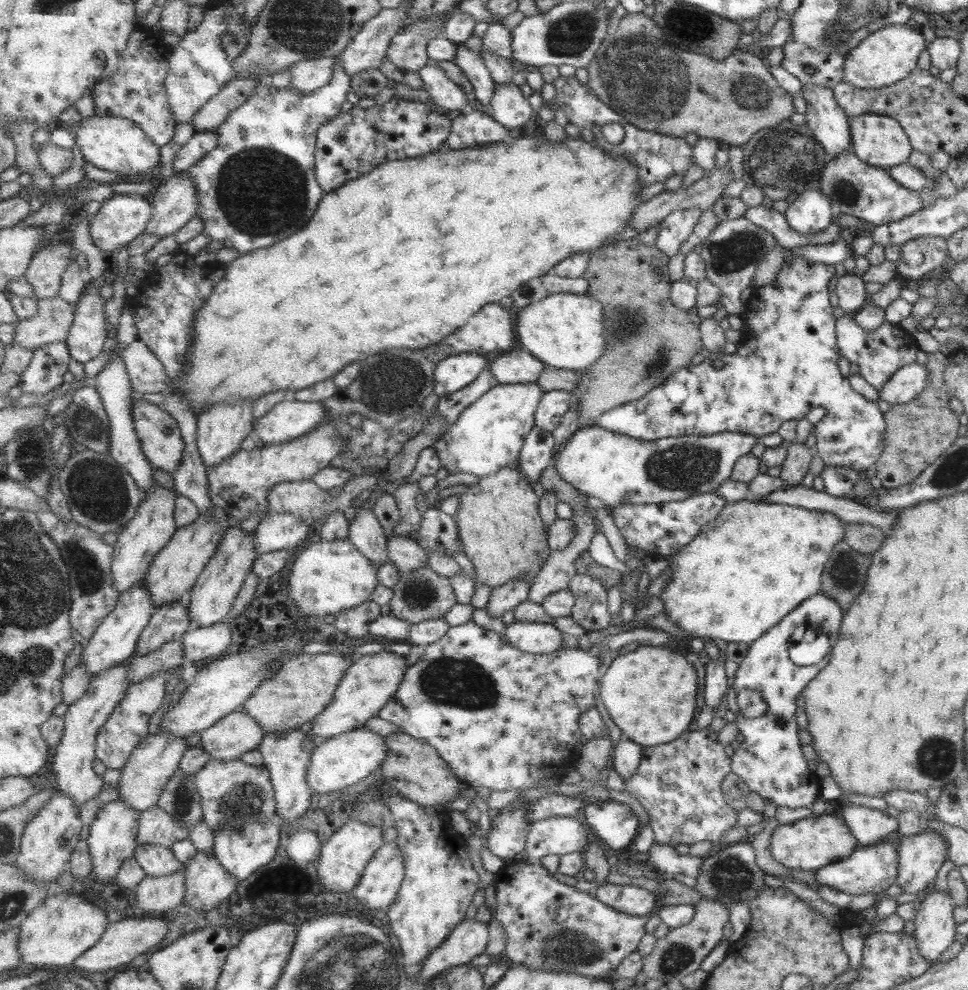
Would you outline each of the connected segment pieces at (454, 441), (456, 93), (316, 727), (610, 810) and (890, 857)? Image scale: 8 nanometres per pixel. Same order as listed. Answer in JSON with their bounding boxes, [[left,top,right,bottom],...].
[[435,382,545,478],[419,63,469,115],[307,651,408,742],[585,800,643,849],[815,841,898,895]]

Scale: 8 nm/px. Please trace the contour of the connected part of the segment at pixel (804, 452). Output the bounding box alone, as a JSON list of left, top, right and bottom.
[779,443,812,489]

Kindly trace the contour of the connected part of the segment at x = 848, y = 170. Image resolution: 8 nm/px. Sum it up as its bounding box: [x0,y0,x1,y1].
[819,149,923,227]

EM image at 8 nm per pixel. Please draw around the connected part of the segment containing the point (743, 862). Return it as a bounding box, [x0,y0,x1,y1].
[694,842,768,912]

